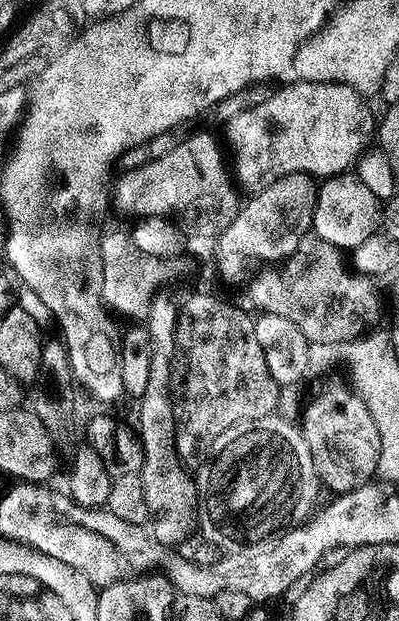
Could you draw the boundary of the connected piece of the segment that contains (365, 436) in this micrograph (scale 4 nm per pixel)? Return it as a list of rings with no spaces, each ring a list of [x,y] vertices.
[[[344,386],[326,387],[309,406],[307,403],[303,407],[304,419],[298,422],[312,457],[315,477],[319,481],[321,478],[336,494],[365,485],[371,479],[368,477],[376,474],[380,459],[378,428],[360,395]]]

